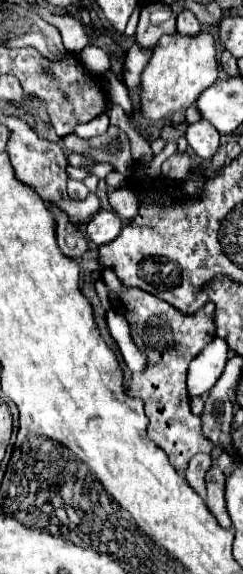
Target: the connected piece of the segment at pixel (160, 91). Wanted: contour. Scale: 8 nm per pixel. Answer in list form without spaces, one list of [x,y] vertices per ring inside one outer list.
[[[211,29],[199,35],[163,35],[153,49],[153,57],[141,73],[141,107],[143,113],[155,123],[179,109],[187,109],[195,99],[211,87],[219,77],[217,63],[217,35]]]

